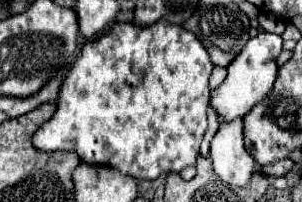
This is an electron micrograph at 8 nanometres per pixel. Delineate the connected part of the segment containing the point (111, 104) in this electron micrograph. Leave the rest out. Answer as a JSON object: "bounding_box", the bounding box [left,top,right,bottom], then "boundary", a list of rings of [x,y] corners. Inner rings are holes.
{"bounding_box":[34,19,212,179],"boundary":[[[164,19],[150,27],[116,23],[110,33],[84,45],[82,55],[62,83],[56,113],[34,133],[34,147],[42,151],[74,149],[86,163],[110,165],[138,179],[156,179],[158,175],[194,165],[206,131],[208,77],[212,67],[208,51],[182,25],[172,25]]]}

